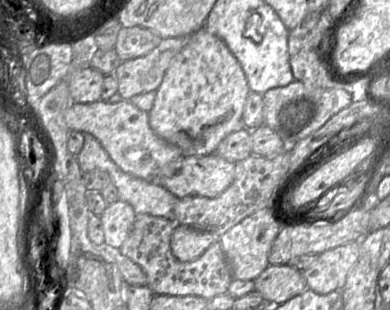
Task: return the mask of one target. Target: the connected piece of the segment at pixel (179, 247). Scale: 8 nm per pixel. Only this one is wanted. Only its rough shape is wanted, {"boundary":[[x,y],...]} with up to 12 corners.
{"boundary":[[178,224],[170,247],[179,261],[191,262],[219,238]]}

